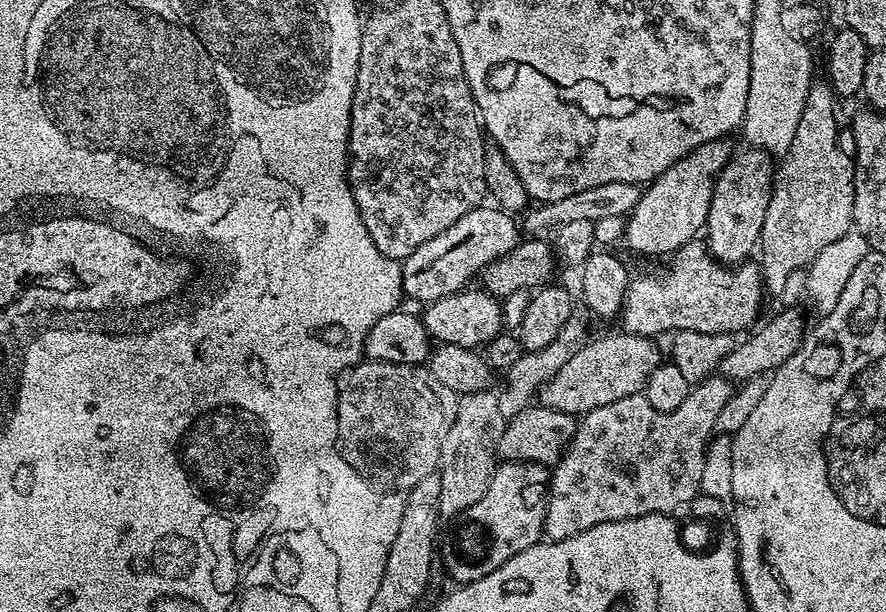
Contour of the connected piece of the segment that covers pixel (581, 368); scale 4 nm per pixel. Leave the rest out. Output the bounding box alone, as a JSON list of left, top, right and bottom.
[539,332,662,417]

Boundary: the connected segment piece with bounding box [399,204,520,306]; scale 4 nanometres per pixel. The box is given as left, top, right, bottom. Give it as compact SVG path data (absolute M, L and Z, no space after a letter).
M481 204L472 211L468 211L458 218L452 226L448 226L440 234L434 234L430 242L422 242L412 254L406 257L399 265L399 287L404 296L409 296L420 301L421 305L427 306L433 304L438 298L445 297L448 294L463 291L471 278L475 279L486 265L496 261L498 257L505 256L520 241L519 225L514 224L515 217L504 209L493 205Z

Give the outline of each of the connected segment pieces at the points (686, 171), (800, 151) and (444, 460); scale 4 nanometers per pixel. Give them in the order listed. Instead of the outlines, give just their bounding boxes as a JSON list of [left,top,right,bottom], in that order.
[[623,139,730,258],[758,82,856,293],[438,390,506,518]]

